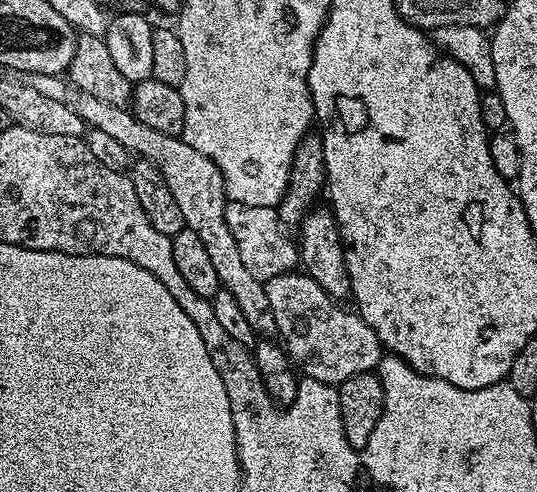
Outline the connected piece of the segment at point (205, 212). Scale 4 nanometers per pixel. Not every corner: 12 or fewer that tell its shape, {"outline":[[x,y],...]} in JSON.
{"outline":[[61,75],[23,82],[156,165],[223,290],[256,335],[277,335],[267,289],[227,229],[227,184],[200,146]]}

